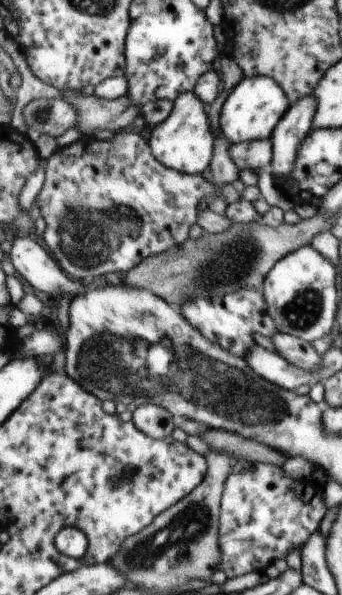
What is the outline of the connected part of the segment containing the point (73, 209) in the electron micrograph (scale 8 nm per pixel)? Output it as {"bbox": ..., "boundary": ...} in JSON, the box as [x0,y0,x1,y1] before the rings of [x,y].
{"bbox":[36,129,245,282],"boundary":[[[128,129],[119,134],[113,134],[112,137],[106,140],[82,136],[68,147],[58,147],[47,160],[45,184],[43,185],[43,189],[41,189],[41,193],[37,195],[36,201],[41,217],[46,223],[46,230],[44,231],[43,237],[47,249],[51,251],[52,255],[55,255],[55,259],[59,261],[60,267],[63,267],[63,271],[72,280],[95,282],[96,280],[101,280],[105,275],[109,275],[109,273],[123,276],[130,270],[134,270],[134,268],[139,266],[145,259],[151,256],[161,255],[171,248],[182,246],[183,243],[189,240],[189,229],[191,229],[193,225],[198,224],[200,214],[199,203],[201,203],[201,201],[205,201],[205,203],[210,205],[214,199],[217,199],[217,195],[219,195],[219,199],[223,199],[223,201],[231,204],[241,200],[243,191],[245,191],[245,185],[240,179],[233,181],[231,184],[227,183],[225,187],[219,187],[213,178],[207,180],[200,174],[186,174],[185,172],[179,172],[166,167],[161,161],[158,161],[154,157],[149,141],[145,141],[134,129]]]}

